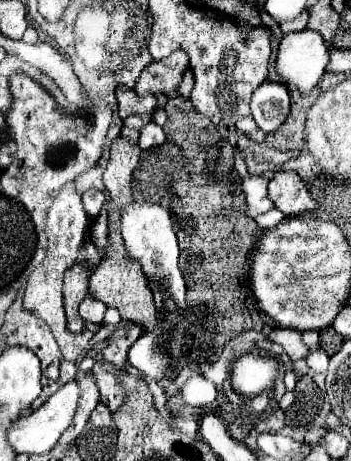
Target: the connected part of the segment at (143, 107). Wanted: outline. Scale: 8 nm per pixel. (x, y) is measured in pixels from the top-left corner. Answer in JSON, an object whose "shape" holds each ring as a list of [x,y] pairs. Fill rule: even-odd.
{"shape":[[[127,86],[117,88],[117,102],[119,102],[119,116],[125,120],[131,114],[151,114],[155,110],[155,96],[145,94],[139,96]]]}

